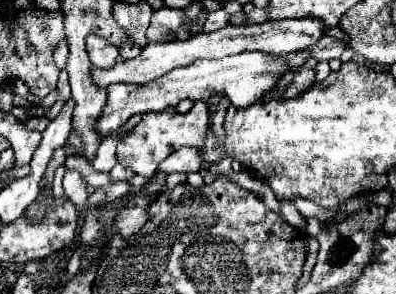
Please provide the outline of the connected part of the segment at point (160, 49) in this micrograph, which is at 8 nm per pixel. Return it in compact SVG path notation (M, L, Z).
M318 18L278 20L278 22L256 24L256 26L230 26L228 24L216 32L210 32L210 34L194 34L186 42L174 40L174 42L162 42L162 44L148 44L142 50L142 54L134 60L126 60L126 62L120 60L110 70L94 68L92 78L100 88L108 88L110 84L116 84L116 82L146 84L146 82L156 80L174 68L188 66L200 58L206 58L206 60L222 58L222 56L230 56L230 54L238 54L238 52L246 52L246 50L262 50L262 52L272 52L272 54L290 54L296 50L306 50L306 48L314 46L324 36L324 32L326 32L326 24L322 24L322 20L318 20Z

